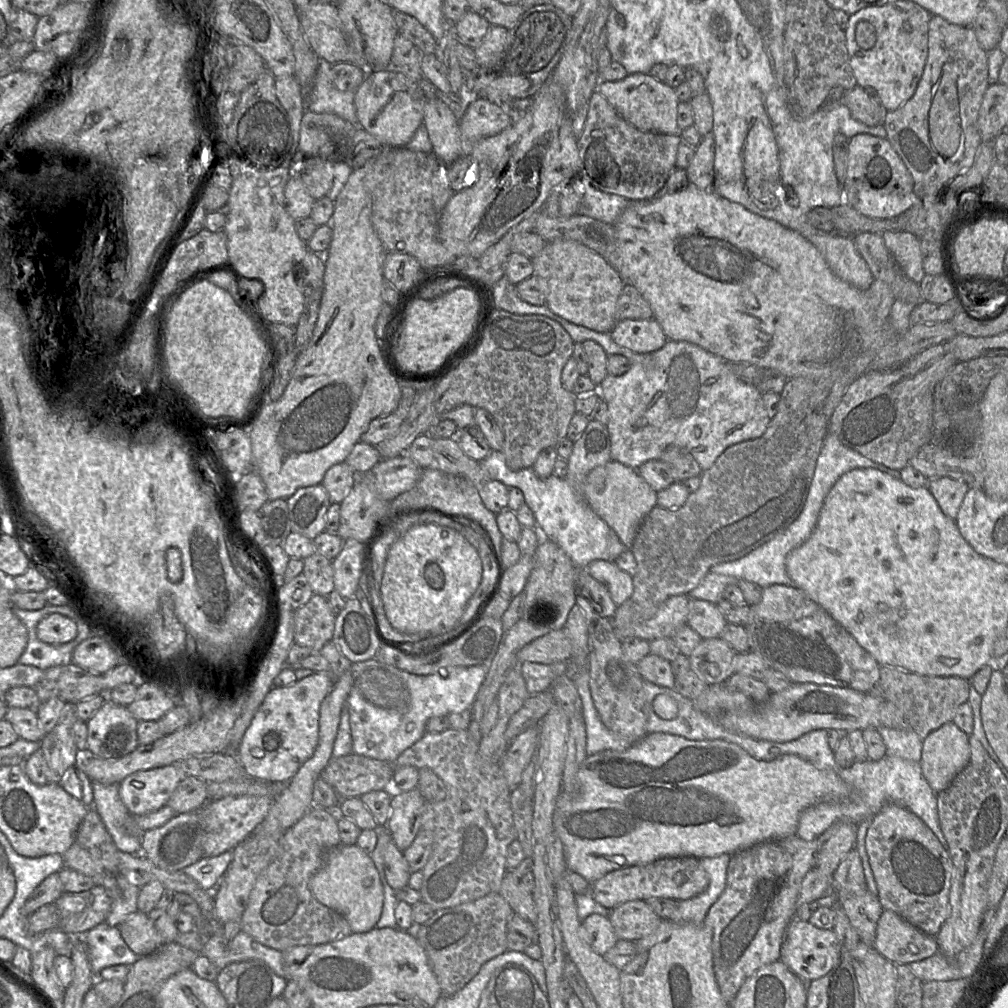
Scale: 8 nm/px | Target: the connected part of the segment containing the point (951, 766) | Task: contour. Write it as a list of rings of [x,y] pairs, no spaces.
[[[947,722],[923,740],[921,770],[935,793],[952,783],[970,760],[969,735]]]

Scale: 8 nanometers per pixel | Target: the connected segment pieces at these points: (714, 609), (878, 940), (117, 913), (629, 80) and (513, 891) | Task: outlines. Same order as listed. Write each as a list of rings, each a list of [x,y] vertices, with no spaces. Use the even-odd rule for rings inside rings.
[[[690,599],[687,625],[702,639],[719,638],[727,624],[716,604]]]
[[[884,909],[873,947],[893,964],[910,964],[938,952],[935,937],[925,934],[895,912]]]
[[[93,807],[81,821],[73,844],[62,855],[63,868],[69,868],[91,878],[95,886],[103,887],[111,899],[111,908],[105,923],[111,927],[118,927],[128,915],[138,911],[137,898],[140,887],[131,884],[120,869],[119,851],[111,835],[108,833],[99,814]]]
[[[649,73],[628,74],[622,80],[600,82],[597,89],[609,104],[635,128],[644,132],[679,134],[677,110],[680,101],[675,90]]]
[[[507,870],[498,892],[523,920],[536,925],[537,911],[532,893],[526,890],[513,870]]]

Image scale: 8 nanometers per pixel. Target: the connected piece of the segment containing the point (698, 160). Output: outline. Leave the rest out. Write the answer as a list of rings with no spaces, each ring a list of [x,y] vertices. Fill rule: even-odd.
[[[713,132],[702,137],[694,157],[686,169],[690,185],[701,190],[712,190],[714,181],[715,142]]]

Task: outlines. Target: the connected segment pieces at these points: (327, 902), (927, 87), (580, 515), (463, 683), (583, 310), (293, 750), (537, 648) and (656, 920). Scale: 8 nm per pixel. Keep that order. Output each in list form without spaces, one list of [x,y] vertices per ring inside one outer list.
[[[339,844],[329,851],[326,862],[309,881],[313,896],[323,905],[340,913],[353,933],[365,933],[375,928],[380,919],[384,892],[371,856],[356,844]]]
[[[932,15],[928,30],[928,55],[921,79],[913,96],[895,111],[887,112],[883,123],[886,139],[913,178],[915,201],[934,201],[954,178],[973,165],[982,142],[978,115],[988,86],[987,52],[979,45],[973,29]]]
[[[491,451],[485,459],[478,462],[487,473],[488,480],[500,481],[508,488],[517,487],[522,491],[525,503],[533,511],[536,528],[542,538],[560,546],[577,568],[587,568],[591,562],[599,559],[614,561],[620,554],[630,550],[588,503],[575,494],[565,479],[553,474],[541,478],[532,467],[511,470],[502,451]]]
[[[375,658],[362,662],[353,663],[350,668],[352,675],[352,687],[346,700],[346,706],[350,714],[350,729],[352,736],[352,753],[369,758],[393,763],[398,756],[407,748],[416,743],[426,733],[426,723],[430,718],[449,715],[452,713],[459,713],[464,710],[470,710],[476,695],[486,677],[489,665],[475,665],[475,666],[456,666],[452,668],[441,669],[438,673],[430,675],[415,675],[409,672],[400,670],[392,665],[379,662]]]
[[[558,240],[547,242],[542,251],[531,259],[533,275],[543,283],[545,305],[561,318],[591,330],[610,333],[616,324],[616,306],[624,281],[600,255],[585,245],[573,240]]]
[[[330,667],[328,671],[314,672],[312,675],[297,680],[295,683],[284,686],[284,687],[272,687],[264,698],[261,706],[254,715],[249,727],[244,733],[241,742],[236,751],[236,757],[242,766],[247,776],[262,780],[262,781],[274,781],[274,782],[288,782],[297,773],[298,769],[303,763],[305,763],[314,753],[319,740],[319,717],[320,717],[320,705],[323,699],[332,691],[334,688],[335,681],[334,677],[330,673]]]
[[[563,628],[551,631],[525,645],[517,653],[517,660],[518,663],[553,664],[568,662],[571,655],[571,642]]]
[[[643,900],[618,905],[611,910],[608,918],[618,939],[628,941],[636,941],[650,934],[662,920]]]

